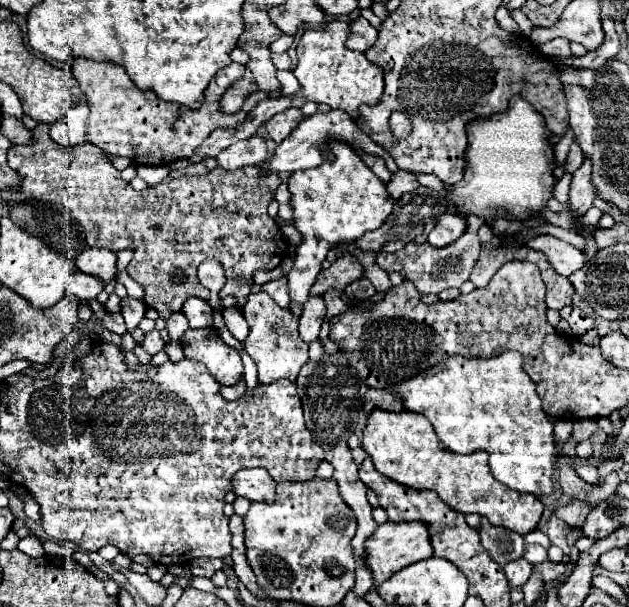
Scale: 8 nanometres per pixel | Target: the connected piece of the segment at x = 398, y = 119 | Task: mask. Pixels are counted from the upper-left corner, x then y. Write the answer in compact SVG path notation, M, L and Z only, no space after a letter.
M397 111L391 115L389 125L391 125L391 133L395 135L395 139L407 137L407 135L411 133L411 129L413 129L411 119L409 119L405 113L397 113Z

